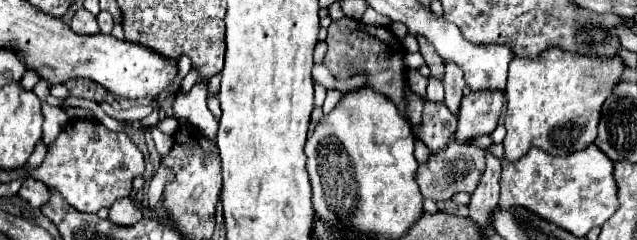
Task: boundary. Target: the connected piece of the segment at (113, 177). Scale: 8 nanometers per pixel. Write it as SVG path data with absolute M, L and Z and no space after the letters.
M71 120L31 176L55 188L75 210L95 214L101 208L111 208L117 198L129 196L133 180L143 172L145 158L125 132L111 132L97 120Z

